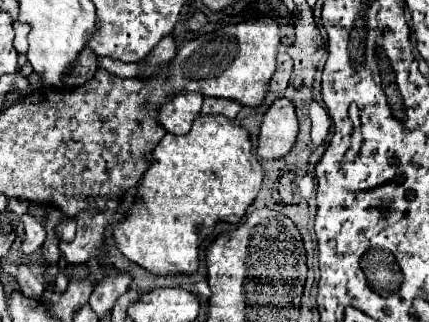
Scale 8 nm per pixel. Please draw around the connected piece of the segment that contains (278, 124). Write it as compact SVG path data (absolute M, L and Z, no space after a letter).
M276 99L264 113L260 133L258 133L258 157L262 159L280 159L284 157L298 133L298 121L294 105L288 99Z

